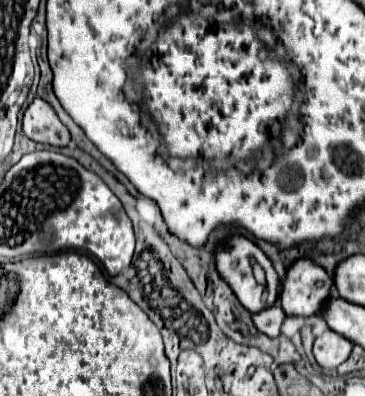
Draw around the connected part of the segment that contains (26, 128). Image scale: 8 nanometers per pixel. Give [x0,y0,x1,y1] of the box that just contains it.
[23,98,71,146]

